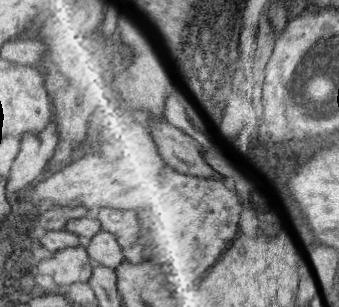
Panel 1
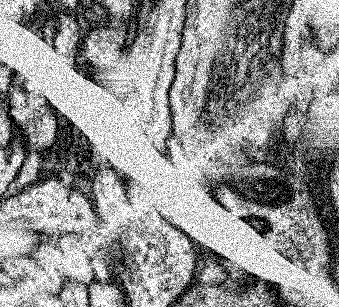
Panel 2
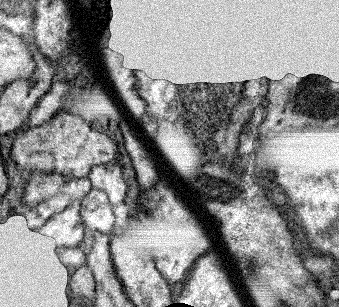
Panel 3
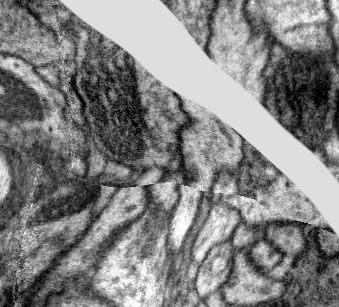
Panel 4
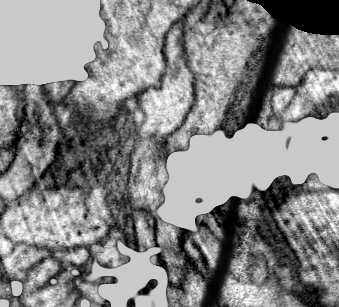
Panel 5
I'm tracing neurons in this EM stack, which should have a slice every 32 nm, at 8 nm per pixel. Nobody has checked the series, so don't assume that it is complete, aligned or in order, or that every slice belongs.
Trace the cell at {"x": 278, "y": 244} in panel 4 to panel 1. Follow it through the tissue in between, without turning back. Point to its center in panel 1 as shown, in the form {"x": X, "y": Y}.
{"x": 54, "y": 220}

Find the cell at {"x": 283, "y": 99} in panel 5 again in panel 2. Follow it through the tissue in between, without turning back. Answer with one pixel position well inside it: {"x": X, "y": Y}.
{"x": 312, "y": 56}

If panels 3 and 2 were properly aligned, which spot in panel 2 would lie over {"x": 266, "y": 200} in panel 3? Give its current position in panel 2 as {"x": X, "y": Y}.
{"x": 312, "y": 211}

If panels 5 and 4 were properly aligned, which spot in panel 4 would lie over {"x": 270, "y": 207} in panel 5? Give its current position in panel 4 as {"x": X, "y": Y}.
{"x": 22, "y": 174}

